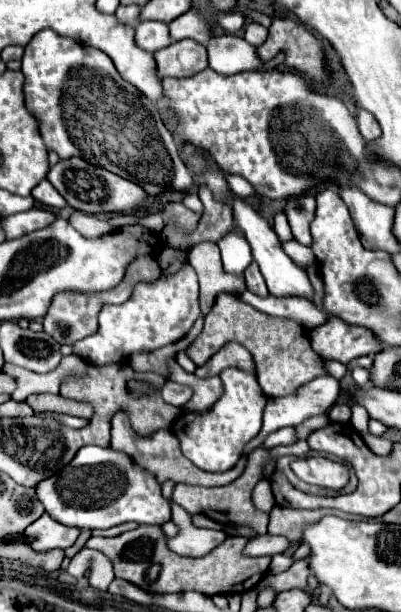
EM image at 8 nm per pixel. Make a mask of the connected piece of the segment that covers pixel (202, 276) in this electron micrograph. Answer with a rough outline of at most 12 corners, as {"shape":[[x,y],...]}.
{"shape":[[202,243],[188,255],[198,273],[204,317],[220,291],[240,295],[243,276],[222,269],[218,245]]}

